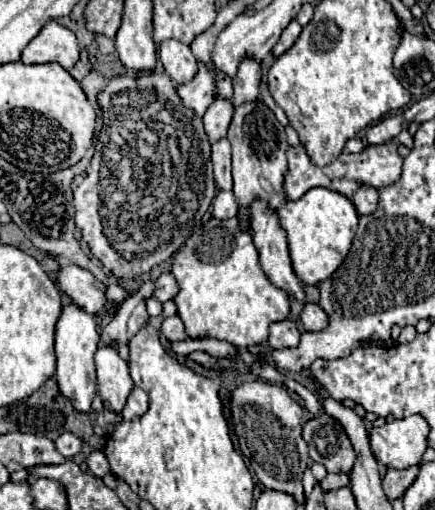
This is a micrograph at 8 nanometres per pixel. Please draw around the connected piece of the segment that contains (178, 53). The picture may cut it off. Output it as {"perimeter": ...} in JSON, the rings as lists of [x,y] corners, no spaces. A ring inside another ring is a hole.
{"perimeter":[[[175,39],[163,41],[159,45],[159,59],[165,67],[165,73],[171,77],[175,85],[187,83],[195,77],[197,71],[197,59],[191,53],[191,49]]]}

